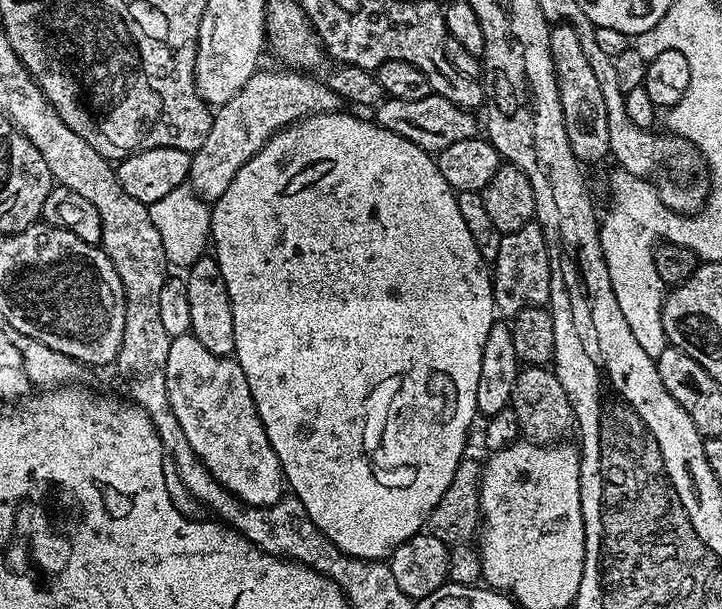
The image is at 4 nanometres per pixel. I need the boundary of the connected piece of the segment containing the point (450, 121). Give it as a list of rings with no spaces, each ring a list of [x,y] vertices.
[[[435,94],[418,98],[418,102],[386,98],[374,109],[375,123],[382,125],[386,130],[392,130],[394,134],[400,134],[402,138],[414,142],[414,146],[433,154],[446,150],[446,146],[454,146],[454,142],[477,139],[476,120],[472,116],[475,115],[469,109],[460,108],[454,102]]]

